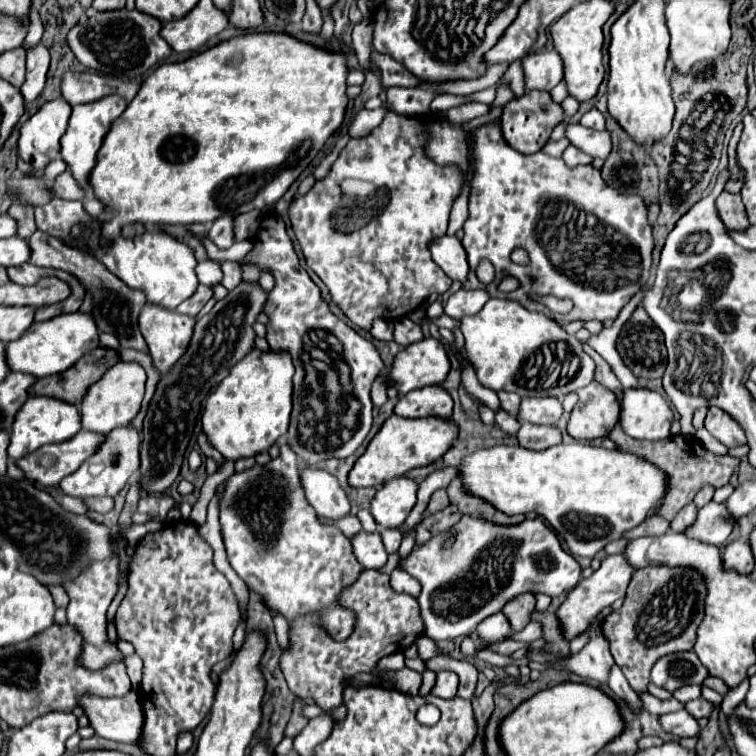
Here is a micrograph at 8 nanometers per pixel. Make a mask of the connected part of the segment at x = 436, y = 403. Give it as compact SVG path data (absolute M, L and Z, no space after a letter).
M428 386L404 394L398 400L394 414L402 418L424 418L424 416L450 418L452 406L454 402L442 386Z

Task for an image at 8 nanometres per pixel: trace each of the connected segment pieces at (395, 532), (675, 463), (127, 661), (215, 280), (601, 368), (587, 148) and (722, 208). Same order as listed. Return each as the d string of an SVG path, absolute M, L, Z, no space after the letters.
M384 528L380 530L382 534L382 542L384 542L384 548L386 552L396 552L400 548L400 542L402 542L402 532L398 528Z
M616 424L612 428L612 432L608 434L608 438L618 446L620 452L630 452L636 456L646 458L648 462L652 462L654 466L658 466L660 470L664 470L664 474L668 474L668 494L664 494L664 498L660 500L660 506L656 510L652 510L648 516L660 516L664 520L672 520L676 510L680 510L682 506L686 506L688 502L692 502L692 498L696 496L696 490L700 490L702 484L712 484L714 488L720 488L724 484L728 484L732 472L738 466L738 458L732 456L716 456L710 450L706 450L700 440L696 436L686 436L686 434L670 434L666 440L656 440L656 442L644 442L644 440L634 440L628 434L624 434L622 426Z
M133 654L133 656L124 656L123 663L126 666L127 673L132 682L132 686L135 687L132 690L138 691L138 687L141 684L142 680L142 670L143 670L143 662L142 659Z
M198 264L196 268L196 274L198 274L198 280L206 286L212 286L212 284L220 284L222 280L222 270L220 266L208 266L208 264Z
M584 344L584 352L588 352L590 354L590 358L596 362L596 374L594 374L594 380L598 382L598 384L602 384L602 386L606 386L608 390L612 390L614 394L616 394L616 398L618 398L618 404L620 404L620 394L622 394L622 386L620 386L620 382L618 382L618 378L614 376L614 372L612 372L612 368L608 366L608 362L596 352L596 350L592 350L588 344Z
M568 124L566 136L568 136L572 146L576 146L578 150L590 154L592 158L606 158L610 154L610 150L612 150L608 130L598 132L598 130L584 128L580 124Z
M722 192L716 198L716 210L720 214L720 220L724 222L726 228L732 230L744 230L746 226L750 226L748 218L746 218L746 210L742 204L740 194L730 194L730 192Z

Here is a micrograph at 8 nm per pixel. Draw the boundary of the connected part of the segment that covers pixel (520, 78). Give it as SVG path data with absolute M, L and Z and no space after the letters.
M517 59L512 62L500 81L502 85L509 87L513 91L515 97L522 96L525 88L522 61Z

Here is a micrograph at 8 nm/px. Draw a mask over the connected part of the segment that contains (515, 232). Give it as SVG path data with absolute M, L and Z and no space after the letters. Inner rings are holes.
M498 122L480 126L478 130L470 132L472 138L472 192L470 192L470 216L464 222L464 238L462 246L468 254L470 274L462 288L474 290L484 288L490 292L492 298L508 298L520 302L528 310L542 312L556 320L560 326L572 320L606 320L616 318L618 312L630 302L630 298L646 284L650 264L652 264L652 226L648 224L646 206L642 198L620 194L608 188L600 176L600 170L594 166L576 166L570 168L564 164L562 158L552 158L542 152L542 156L524 156L518 150L510 148L504 140L502 128ZM520 246L528 250L530 264L518 266L512 264L510 252ZM482 258L488 258L496 268L496 278L490 284L482 284L474 270ZM504 276L514 276L520 280L520 290L504 294L498 290L498 284ZM528 296L556 296L556 298L570 298L574 302L572 312L568 314L554 314L542 302L534 302Z

